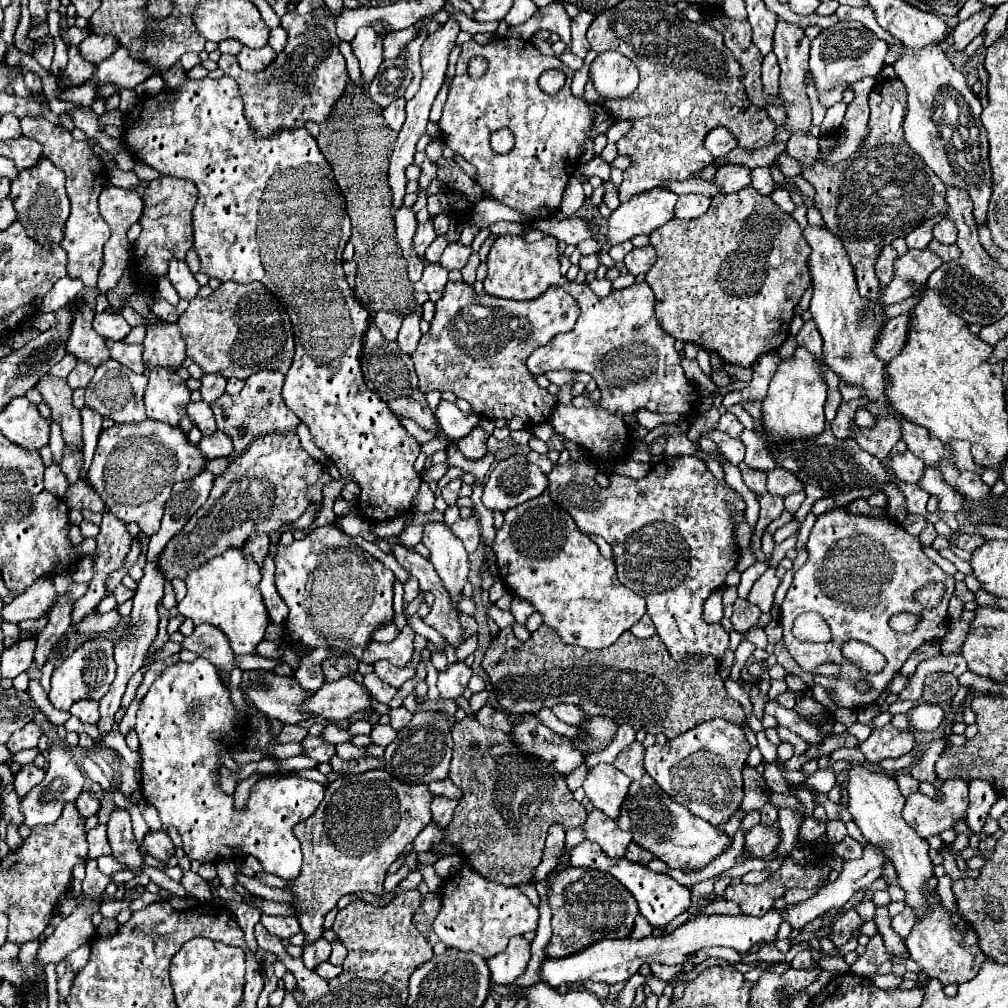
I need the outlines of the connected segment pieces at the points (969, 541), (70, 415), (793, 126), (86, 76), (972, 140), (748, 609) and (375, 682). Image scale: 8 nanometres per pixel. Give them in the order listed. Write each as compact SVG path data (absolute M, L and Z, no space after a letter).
M961 534L957 540L955 540L955 546L967 550L967 552L973 552L977 550L979 546L985 544L985 538L983 536L975 536L975 534Z
M43 376L37 384L37 390L43 394L45 404L51 406L51 420L61 426L63 440L69 448L83 448L81 438L81 412L75 410L71 402L71 388L61 378Z
M777 18L777 30L775 30L775 44L773 52L781 66L781 90L777 94L779 100L785 102L787 118L783 128L791 134L809 134L811 128L811 104L807 98L807 76L809 76L809 44L811 40L805 36L803 28L797 24L789 24L783 18Z
M69 46L69 64L61 74L61 80L65 86L79 86L87 80L91 80L91 76L95 74L95 64L87 62L81 52L79 46Z
M935 44L921 50L905 48L901 60L897 60L893 68L909 92L909 110L903 124L905 140L945 186L967 190L977 224L987 224L993 174L989 166L987 132L981 124L983 106L979 98L967 88L963 74L953 68L943 50Z
M737 598L737 602L733 604L733 608L735 610L733 610L731 622L733 622L733 626L735 626L737 632L745 634L749 628L757 626L757 620L759 620L761 612L759 612L759 608L755 608L755 604L751 604L749 600Z
M373 672L363 678L363 684L367 686L367 690L369 690L377 700L391 700L391 698L395 696L395 692L397 692L397 690L391 688L389 684L381 682Z

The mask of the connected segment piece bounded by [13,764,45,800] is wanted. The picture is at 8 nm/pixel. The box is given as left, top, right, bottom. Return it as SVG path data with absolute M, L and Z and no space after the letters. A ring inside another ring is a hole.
M25 764L25 766L21 766L21 770L19 770L19 774L15 776L15 782L13 782L13 790L17 792L19 800L21 800L33 786L37 786L43 778L45 778L45 770L35 768L35 764Z

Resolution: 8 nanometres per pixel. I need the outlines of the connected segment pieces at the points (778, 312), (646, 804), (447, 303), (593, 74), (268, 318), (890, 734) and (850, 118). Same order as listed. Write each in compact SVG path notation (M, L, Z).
M751 186L743 188L737 194L725 194L725 196L719 194L719 196L715 196L711 200L711 206L709 206L709 210L703 216L699 216L695 220L677 220L677 218L673 218L665 226L657 228L649 238L651 238L653 248L657 250L657 262L647 272L645 280L647 280L647 284L651 286L651 290L655 292L655 298L657 298L657 304L655 304L657 320L661 322L661 326L673 338L697 344L697 346L701 346L705 350L713 350L725 362L729 362L729 364L741 364L741 366L751 366L761 354L773 352L773 350L777 350L785 342L785 338L789 336L789 324L793 320L793 310L799 304L803 292L811 286L811 276L807 272L807 254L811 254L811 252L807 248L807 240L803 240L803 232L801 232L799 224L789 214L781 212L781 208L771 198L761 196Z
M647 774L639 782L631 784L617 824L633 834L635 844L653 852L655 858L663 860L671 870L699 872L731 846L731 838L725 832L717 830L703 818L693 816L685 806L671 800L671 796L667 796Z
M447 282L443 298L437 302L435 318L431 320L431 330L421 336L417 350L411 354L415 372L419 376L419 388L423 394L431 390L451 390L457 398L463 398L471 404L473 414L485 416L489 420L511 420L513 416L519 416L529 426L549 422L557 406L557 396L549 394L535 382L533 374L525 366L525 360L535 348L547 344L551 336L559 332L571 332L571 328L575 328L577 316L577 302L559 286L551 286L545 294L535 300L519 302L495 298L489 294L477 294L467 282Z
M619 52L599 54L589 68L589 78L604 99L629 96L639 84L635 64Z
M223 282L209 298L191 300L177 324L187 344L187 356L191 356L205 374L215 372L225 378L239 376L247 380L261 370L279 370L285 374L293 362L295 342L289 314L259 282L245 286Z
M891 724L883 728L873 728L871 736L859 744L859 750L867 756L869 762L879 762L883 758L899 758L915 746L911 732L901 732Z
M863 78L851 86L855 92L855 100L847 106L847 114L841 124L841 136L845 136L845 140L841 140L839 146L831 150L831 154L827 156L827 164L847 160L853 152L861 148L861 142L867 136L867 120L869 120L867 100L877 80L879 78Z

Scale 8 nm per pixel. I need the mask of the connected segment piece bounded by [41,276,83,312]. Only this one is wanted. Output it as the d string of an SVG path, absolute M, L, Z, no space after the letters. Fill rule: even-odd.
M69 276L61 278L53 288L51 292L43 298L43 304L41 304L41 310L43 312L55 312L59 310L63 304L67 304L69 300L73 300L77 296L77 292L83 290L83 284L79 284L79 280L69 280Z

